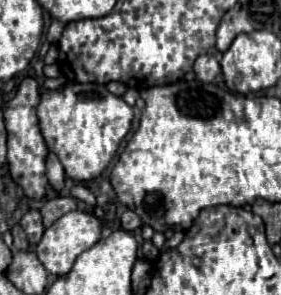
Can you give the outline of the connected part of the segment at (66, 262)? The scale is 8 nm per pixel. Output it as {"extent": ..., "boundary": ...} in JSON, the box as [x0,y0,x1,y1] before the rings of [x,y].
{"extent":[35,211,101,277],"boundary":[[[69,211],[61,219],[57,219],[51,227],[45,229],[43,239],[35,247],[35,253],[41,261],[41,265],[49,273],[61,277],[61,275],[67,275],[71,271],[77,255],[87,251],[89,247],[93,247],[99,239],[101,239],[101,223],[95,215],[85,213],[85,211]]]}

